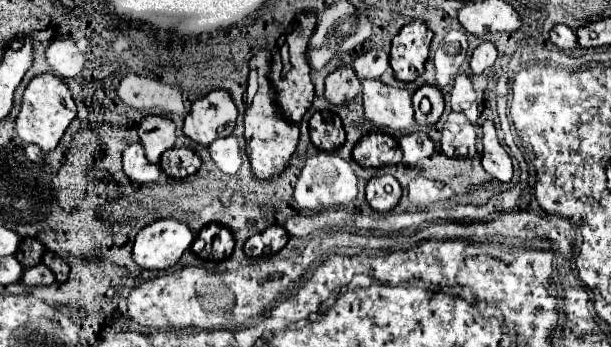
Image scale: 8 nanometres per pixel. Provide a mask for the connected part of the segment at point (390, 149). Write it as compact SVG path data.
M369 132L353 148L353 158L357 164L365 168L383 168L389 164L397 164L397 152L399 152L399 162L401 162L403 154L393 136L385 132Z

